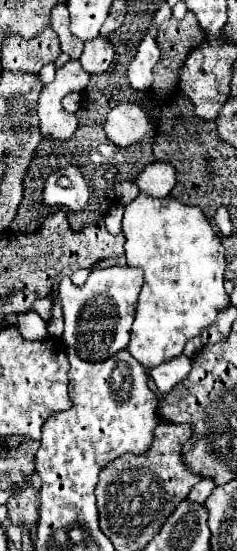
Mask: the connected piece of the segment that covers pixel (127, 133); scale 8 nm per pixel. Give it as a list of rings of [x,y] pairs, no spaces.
[[[122,102],[110,110],[104,122],[104,130],[116,146],[130,146],[146,136],[148,116],[144,114],[142,106]]]

